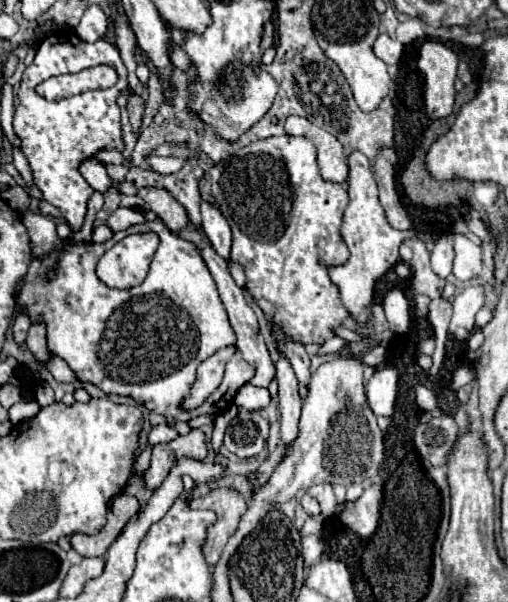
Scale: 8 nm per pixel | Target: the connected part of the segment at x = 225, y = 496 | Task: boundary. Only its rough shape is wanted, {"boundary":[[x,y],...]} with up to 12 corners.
{"boundary":[[214,488],[190,506],[214,510],[204,556],[214,566],[248,504],[234,488]]}

